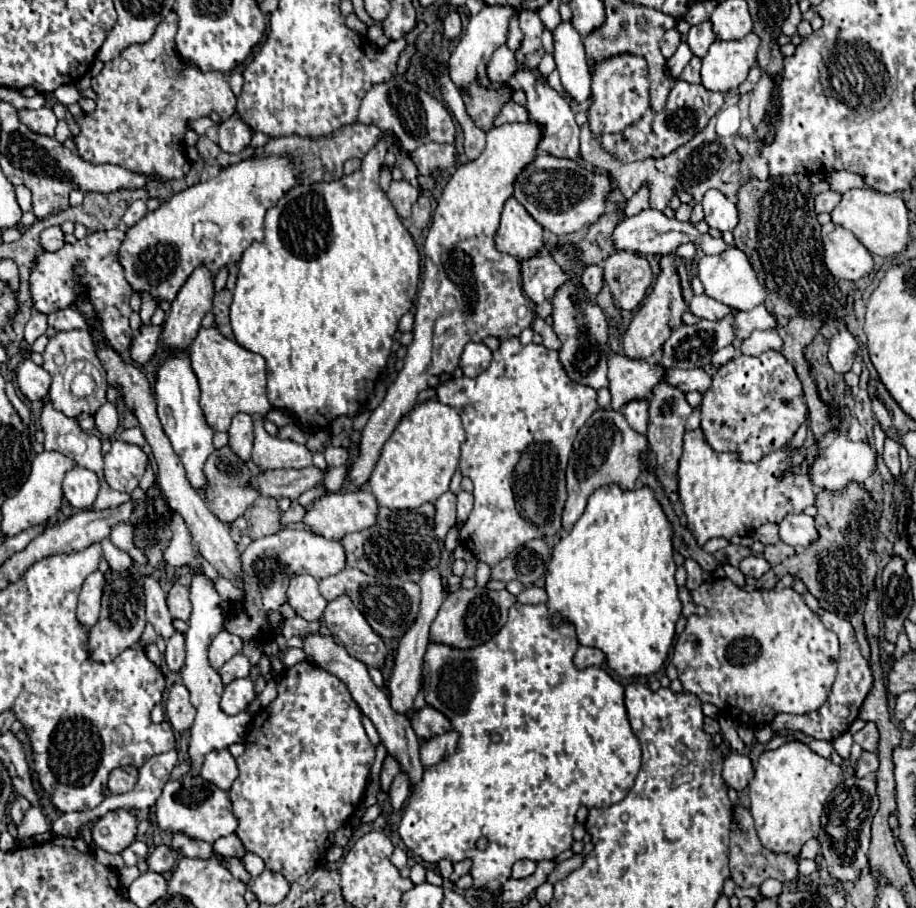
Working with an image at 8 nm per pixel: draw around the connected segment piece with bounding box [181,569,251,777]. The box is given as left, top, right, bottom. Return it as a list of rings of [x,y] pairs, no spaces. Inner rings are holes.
[[[199,569],[193,571],[193,579],[191,579],[191,603],[193,603],[193,613],[189,617],[189,629],[185,631],[185,649],[187,649],[187,663],[185,669],[181,673],[183,677],[183,685],[189,689],[191,693],[191,703],[197,709],[197,717],[193,721],[191,727],[191,739],[189,739],[189,777],[193,777],[193,769],[199,769],[205,755],[213,749],[225,749],[231,743],[239,743],[245,741],[247,733],[249,733],[249,723],[251,723],[251,715],[247,713],[239,713],[235,717],[227,715],[221,711],[219,701],[221,701],[221,691],[223,691],[223,683],[221,683],[221,675],[209,665],[207,659],[207,649],[213,641],[213,637],[223,629],[225,621],[227,621],[227,601],[223,601],[219,597],[219,593],[215,591],[215,583],[203,575]]]

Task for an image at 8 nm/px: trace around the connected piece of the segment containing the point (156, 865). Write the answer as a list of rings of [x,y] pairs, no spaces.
[[[157,845],[155,851],[149,855],[147,863],[149,863],[149,869],[151,871],[157,871],[157,873],[165,873],[165,871],[171,871],[173,865],[175,865],[175,851],[167,845]]]

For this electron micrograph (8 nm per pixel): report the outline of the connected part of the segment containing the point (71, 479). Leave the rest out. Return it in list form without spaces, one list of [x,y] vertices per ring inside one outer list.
[[[73,467],[67,471],[63,479],[63,495],[75,507],[77,511],[89,509],[97,497],[99,491],[99,479],[93,471],[83,467]]]

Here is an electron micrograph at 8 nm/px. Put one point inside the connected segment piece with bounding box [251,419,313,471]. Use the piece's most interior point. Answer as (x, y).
(269, 452)

